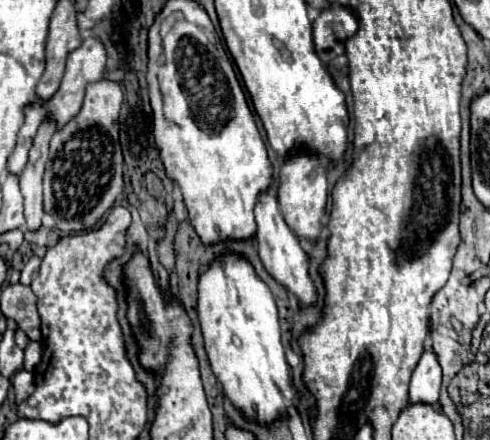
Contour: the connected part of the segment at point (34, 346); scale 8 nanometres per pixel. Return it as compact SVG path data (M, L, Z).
M33 341L33 343L29 343L27 349L25 349L23 369L25 369L25 371L33 371L39 361L41 361L41 343L39 343L39 341Z

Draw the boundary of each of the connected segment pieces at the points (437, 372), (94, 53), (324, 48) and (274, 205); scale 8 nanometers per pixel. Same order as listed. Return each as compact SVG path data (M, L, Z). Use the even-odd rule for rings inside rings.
M425 351L421 361L417 363L411 387L409 387L409 403L423 403L433 405L439 401L439 387L441 387L441 367L433 351Z
M87 37L81 47L67 57L67 67L59 91L47 103L43 103L45 111L53 113L57 129L61 129L69 117L75 117L81 111L85 87L103 77L103 67L105 49L95 37Z
M331 5L321 11L321 15L313 23L313 45L315 53L321 57L325 65L345 53L343 41L357 31L357 19L353 13L341 5Z
M269 191L261 193L261 197L257 197L257 205L255 205L255 221L257 221L257 251L259 257L265 265L265 269L281 283L285 285L285 289L289 293L293 293L299 301L299 305L313 305L317 301L317 291L315 285L309 277L309 261L307 261L307 253L301 249L297 235L289 229L289 225L285 223L281 211L279 211L279 203L277 197Z

